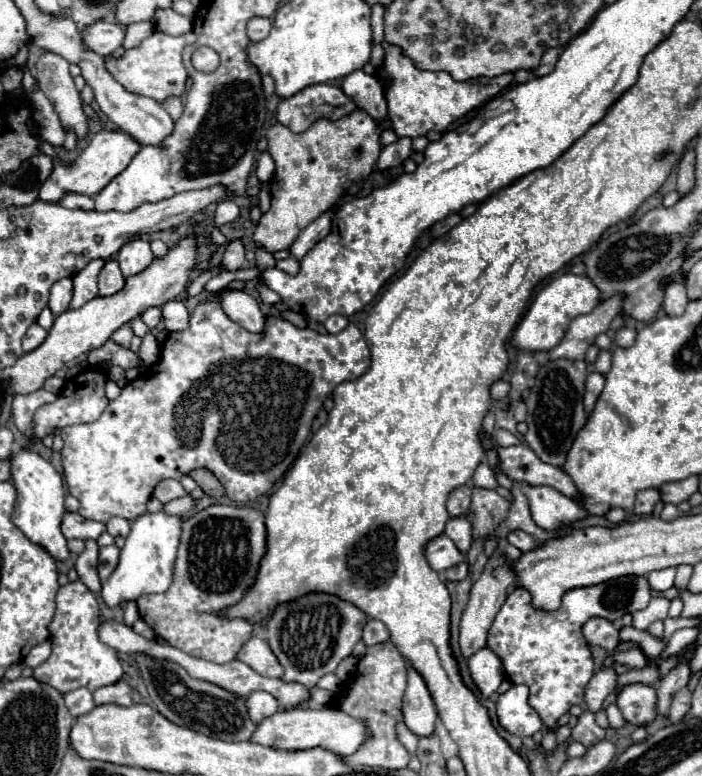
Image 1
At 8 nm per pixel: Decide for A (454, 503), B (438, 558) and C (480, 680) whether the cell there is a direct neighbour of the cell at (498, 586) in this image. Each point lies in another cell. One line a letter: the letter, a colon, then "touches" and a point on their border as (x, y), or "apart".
A: apart
B: apart
C: touches (477, 651)

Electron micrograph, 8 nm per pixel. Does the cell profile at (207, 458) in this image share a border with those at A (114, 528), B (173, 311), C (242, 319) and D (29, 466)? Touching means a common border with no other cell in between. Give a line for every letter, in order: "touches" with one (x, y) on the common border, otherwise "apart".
A: touches (120, 517)
B: touches (185, 327)
C: touches (238, 323)
D: touches (64, 483)

